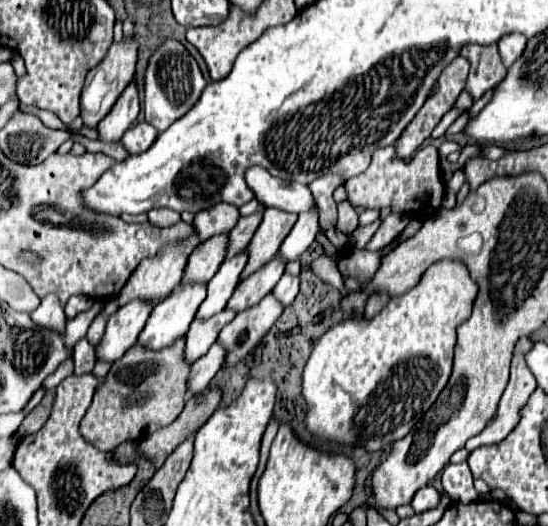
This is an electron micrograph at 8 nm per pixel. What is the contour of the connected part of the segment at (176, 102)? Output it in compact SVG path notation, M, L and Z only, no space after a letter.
M165 41L149 59L149 67L145 73L145 103L147 103L147 123L157 131L165 131L173 121L183 117L201 97L207 81L193 59L193 55L179 41Z

